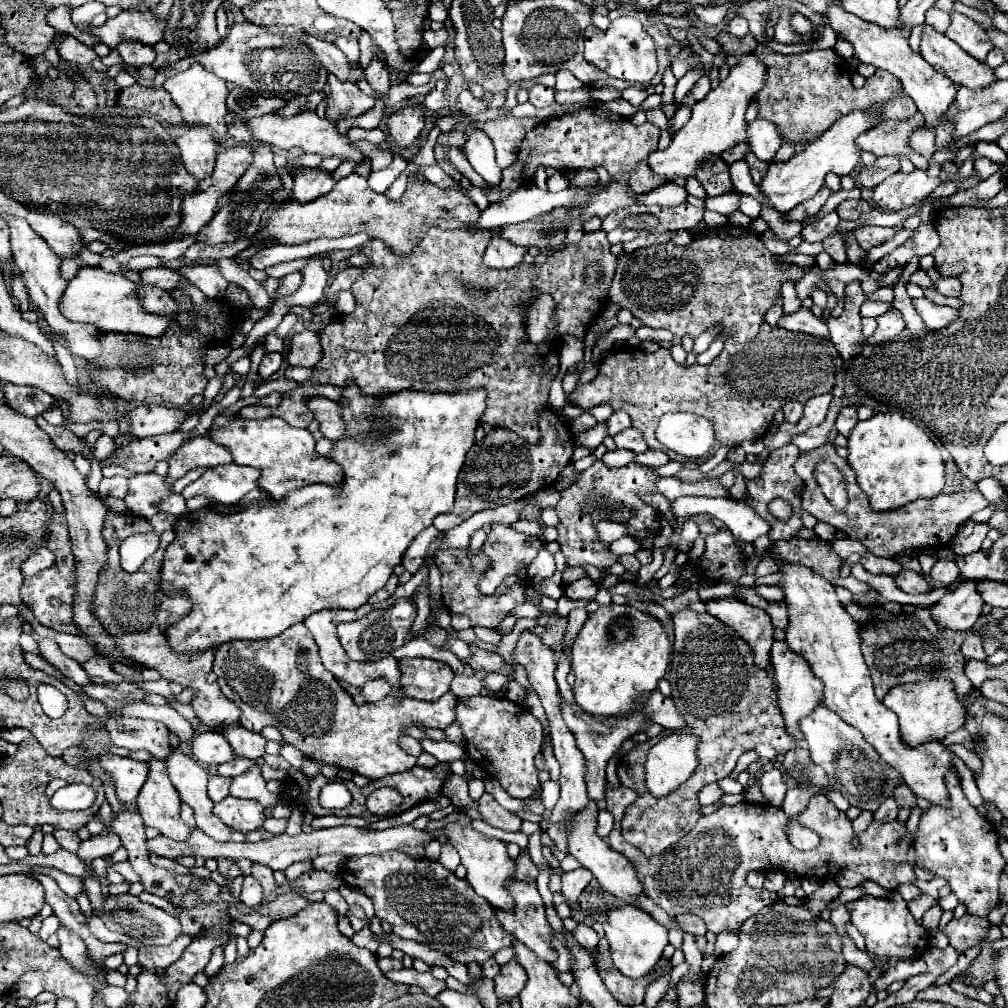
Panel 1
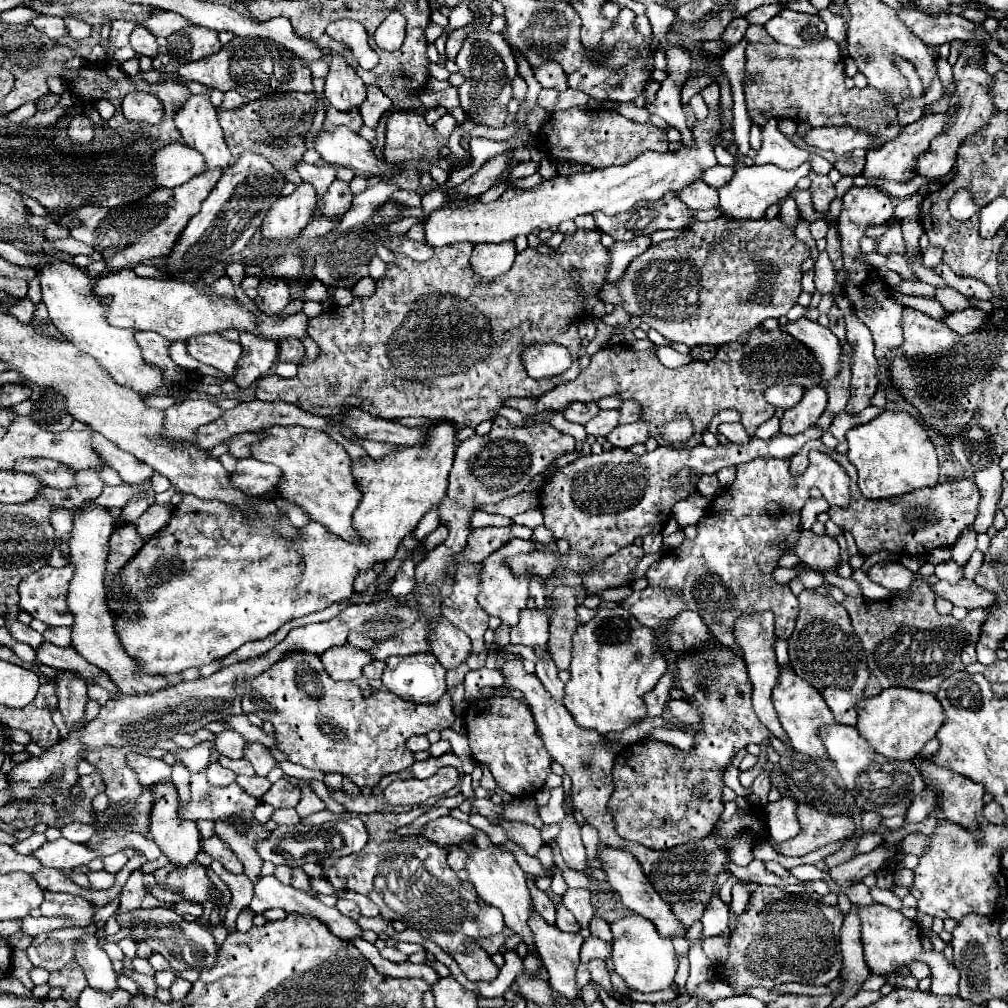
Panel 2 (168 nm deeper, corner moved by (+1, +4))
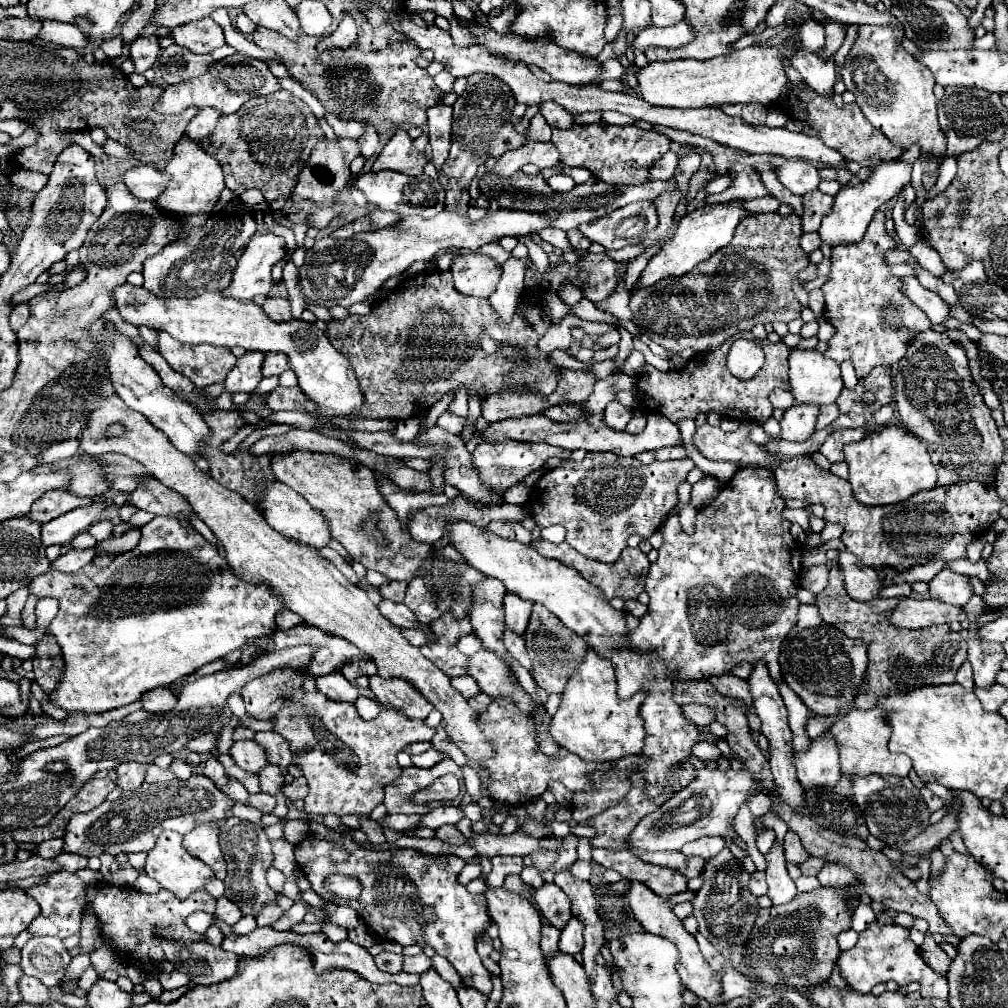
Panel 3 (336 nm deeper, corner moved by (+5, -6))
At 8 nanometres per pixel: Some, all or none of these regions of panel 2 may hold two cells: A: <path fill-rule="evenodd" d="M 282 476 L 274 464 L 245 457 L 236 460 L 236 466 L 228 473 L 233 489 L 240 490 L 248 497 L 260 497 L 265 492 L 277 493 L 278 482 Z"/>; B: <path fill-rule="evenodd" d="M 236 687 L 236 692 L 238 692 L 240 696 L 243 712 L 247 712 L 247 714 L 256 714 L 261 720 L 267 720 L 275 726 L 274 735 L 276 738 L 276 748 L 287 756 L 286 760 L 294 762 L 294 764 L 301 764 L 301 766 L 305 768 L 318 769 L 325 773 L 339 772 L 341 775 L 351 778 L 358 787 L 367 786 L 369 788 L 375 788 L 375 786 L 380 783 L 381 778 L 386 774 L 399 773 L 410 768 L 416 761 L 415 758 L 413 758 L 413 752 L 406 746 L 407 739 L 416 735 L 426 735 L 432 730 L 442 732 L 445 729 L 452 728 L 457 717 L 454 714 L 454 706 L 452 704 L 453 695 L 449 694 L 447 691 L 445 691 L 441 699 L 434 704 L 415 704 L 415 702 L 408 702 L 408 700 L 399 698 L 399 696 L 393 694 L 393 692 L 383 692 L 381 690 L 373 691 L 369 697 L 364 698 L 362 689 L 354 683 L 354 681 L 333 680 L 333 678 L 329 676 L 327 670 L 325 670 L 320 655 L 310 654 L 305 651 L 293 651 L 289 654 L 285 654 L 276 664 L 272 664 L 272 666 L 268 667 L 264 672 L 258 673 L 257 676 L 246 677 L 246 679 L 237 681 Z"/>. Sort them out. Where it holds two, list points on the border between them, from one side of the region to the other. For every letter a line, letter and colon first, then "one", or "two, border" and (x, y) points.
A: one
B: one

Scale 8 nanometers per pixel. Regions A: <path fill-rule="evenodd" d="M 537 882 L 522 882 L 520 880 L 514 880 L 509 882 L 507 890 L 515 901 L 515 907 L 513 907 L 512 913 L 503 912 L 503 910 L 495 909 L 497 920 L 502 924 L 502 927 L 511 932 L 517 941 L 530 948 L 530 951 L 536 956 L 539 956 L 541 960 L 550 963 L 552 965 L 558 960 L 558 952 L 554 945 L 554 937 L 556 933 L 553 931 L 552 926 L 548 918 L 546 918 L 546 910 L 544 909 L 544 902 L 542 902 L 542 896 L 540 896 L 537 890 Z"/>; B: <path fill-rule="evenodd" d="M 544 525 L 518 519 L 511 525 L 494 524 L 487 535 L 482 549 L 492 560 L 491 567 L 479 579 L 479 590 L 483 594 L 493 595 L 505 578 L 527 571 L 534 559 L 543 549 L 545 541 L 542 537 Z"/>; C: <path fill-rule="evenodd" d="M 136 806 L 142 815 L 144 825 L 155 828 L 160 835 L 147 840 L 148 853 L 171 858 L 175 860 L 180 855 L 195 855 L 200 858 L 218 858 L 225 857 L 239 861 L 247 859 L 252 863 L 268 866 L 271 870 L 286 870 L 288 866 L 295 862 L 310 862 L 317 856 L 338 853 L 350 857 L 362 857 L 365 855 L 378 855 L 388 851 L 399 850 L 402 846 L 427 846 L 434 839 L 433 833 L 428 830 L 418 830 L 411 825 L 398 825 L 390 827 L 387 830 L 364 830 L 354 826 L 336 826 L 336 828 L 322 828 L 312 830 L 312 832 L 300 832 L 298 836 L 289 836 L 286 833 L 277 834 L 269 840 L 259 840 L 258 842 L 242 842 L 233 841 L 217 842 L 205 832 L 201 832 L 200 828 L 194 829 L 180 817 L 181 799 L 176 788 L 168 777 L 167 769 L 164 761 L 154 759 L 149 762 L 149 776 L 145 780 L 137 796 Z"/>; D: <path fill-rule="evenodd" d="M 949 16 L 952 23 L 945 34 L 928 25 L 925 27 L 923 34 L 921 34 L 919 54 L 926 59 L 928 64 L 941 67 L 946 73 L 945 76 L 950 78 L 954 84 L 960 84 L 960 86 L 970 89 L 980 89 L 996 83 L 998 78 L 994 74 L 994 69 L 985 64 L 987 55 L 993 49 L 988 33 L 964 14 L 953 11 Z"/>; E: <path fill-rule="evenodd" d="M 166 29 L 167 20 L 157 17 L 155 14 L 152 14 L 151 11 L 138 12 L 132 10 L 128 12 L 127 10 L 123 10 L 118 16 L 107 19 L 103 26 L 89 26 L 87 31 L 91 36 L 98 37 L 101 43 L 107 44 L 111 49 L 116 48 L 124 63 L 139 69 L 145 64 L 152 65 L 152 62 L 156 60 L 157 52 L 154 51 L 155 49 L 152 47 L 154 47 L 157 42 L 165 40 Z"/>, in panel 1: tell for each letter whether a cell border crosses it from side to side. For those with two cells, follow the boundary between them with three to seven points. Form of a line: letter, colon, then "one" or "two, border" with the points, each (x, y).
A: one
B: two, border (510, 526), (523, 533), (541, 536)
C: two, border (192, 829), (188, 838), (182, 842), (160, 835)
D: two, border (944, 35), (955, 41), (973, 57), (984, 62)
E: two, border (153, 46), (135, 39), (123, 39), (116, 47)

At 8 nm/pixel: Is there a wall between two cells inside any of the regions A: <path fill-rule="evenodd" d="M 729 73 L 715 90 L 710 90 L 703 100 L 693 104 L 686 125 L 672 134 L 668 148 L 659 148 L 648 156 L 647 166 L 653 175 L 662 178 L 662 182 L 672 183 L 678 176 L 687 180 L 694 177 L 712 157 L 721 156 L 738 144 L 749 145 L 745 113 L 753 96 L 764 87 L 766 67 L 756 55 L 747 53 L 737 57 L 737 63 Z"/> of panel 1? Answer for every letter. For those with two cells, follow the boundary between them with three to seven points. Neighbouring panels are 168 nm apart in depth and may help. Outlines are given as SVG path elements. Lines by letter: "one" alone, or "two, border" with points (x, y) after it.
A: one

